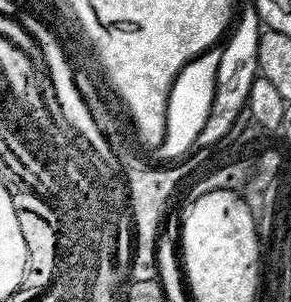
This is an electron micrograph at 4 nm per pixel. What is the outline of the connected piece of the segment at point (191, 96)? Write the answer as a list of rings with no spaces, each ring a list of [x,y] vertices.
[[[215,46],[207,49],[196,59],[190,60],[174,79],[172,90],[169,92],[168,110],[165,120],[165,138],[156,150],[157,156],[171,161],[181,159],[182,154],[194,148],[196,136],[207,121],[214,100],[215,82],[218,78],[222,48]]]

